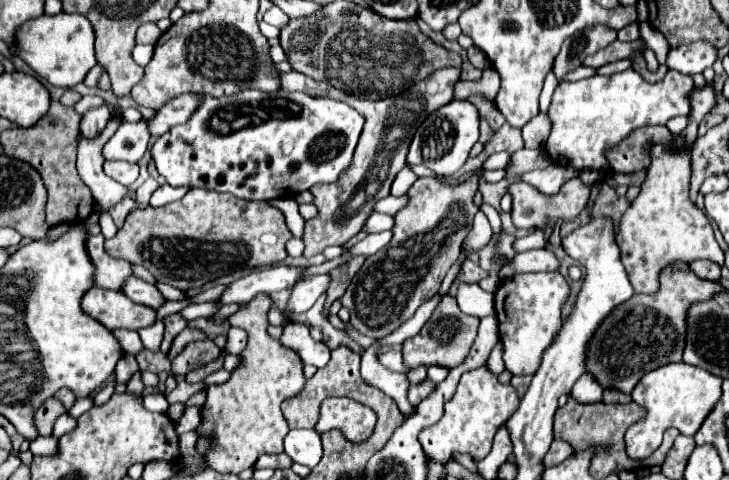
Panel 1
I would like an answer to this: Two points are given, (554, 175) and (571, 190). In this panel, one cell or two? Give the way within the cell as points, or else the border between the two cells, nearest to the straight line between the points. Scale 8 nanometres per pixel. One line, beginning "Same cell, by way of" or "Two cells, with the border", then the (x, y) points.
Two cells, with the border (521, 180), (529, 183), (532, 187), (537, 187), (546, 195), (555, 195), (568, 179), (578, 176)

